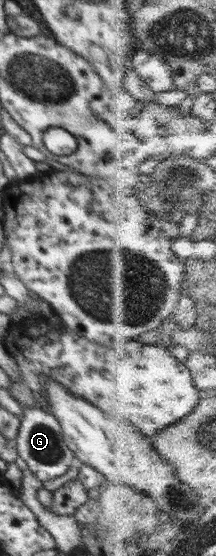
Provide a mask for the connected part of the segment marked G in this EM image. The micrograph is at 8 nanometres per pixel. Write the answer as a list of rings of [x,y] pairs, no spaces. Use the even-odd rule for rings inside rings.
[[[22,407],[23,418],[16,436],[18,456],[26,461],[38,480],[46,482],[63,476],[70,471],[75,455],[64,440],[64,434],[58,420],[50,413],[37,407]]]

